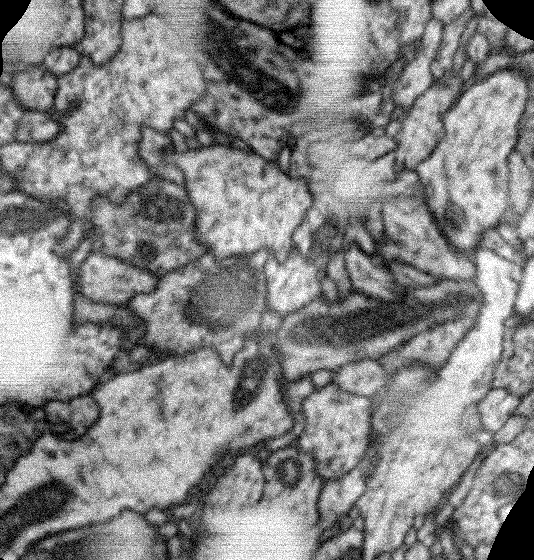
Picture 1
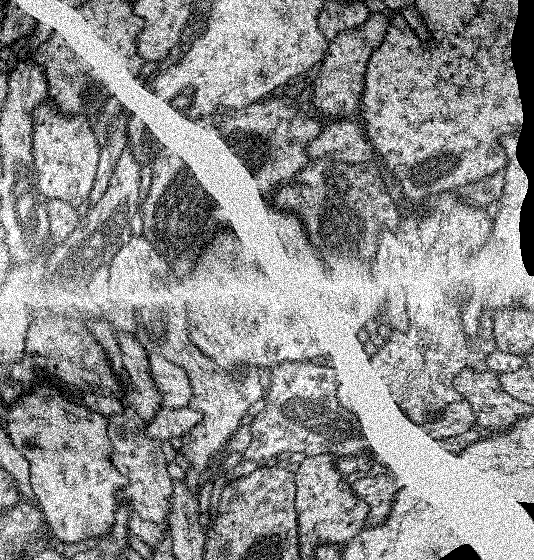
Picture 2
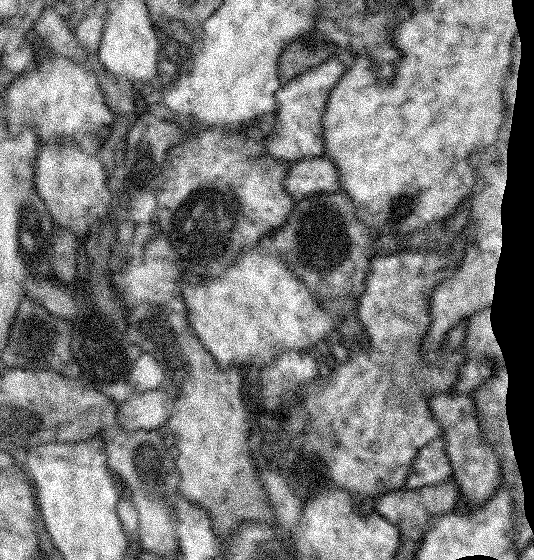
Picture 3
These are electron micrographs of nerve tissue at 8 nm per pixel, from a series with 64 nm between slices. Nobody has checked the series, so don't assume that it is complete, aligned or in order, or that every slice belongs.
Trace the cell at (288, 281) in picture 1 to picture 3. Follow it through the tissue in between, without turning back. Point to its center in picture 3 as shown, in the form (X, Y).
(141, 282)

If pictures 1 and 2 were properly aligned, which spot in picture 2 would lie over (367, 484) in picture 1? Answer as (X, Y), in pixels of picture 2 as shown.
(4, 94)

